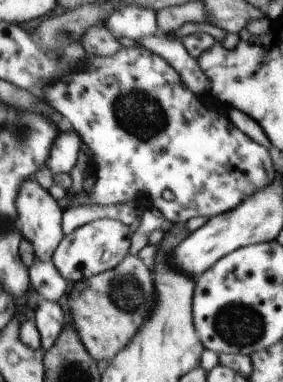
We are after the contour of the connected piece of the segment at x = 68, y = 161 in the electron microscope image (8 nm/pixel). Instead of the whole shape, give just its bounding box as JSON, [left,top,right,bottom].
[46,130,81,175]

